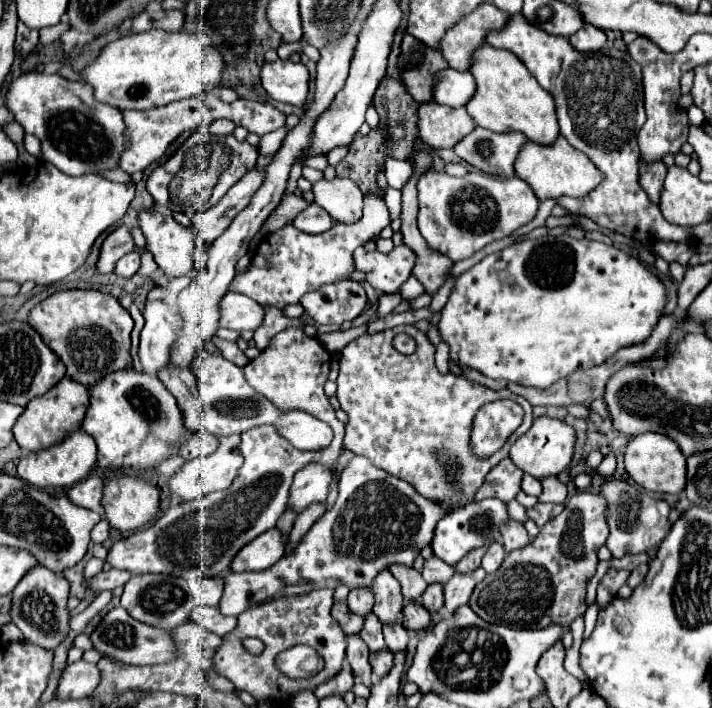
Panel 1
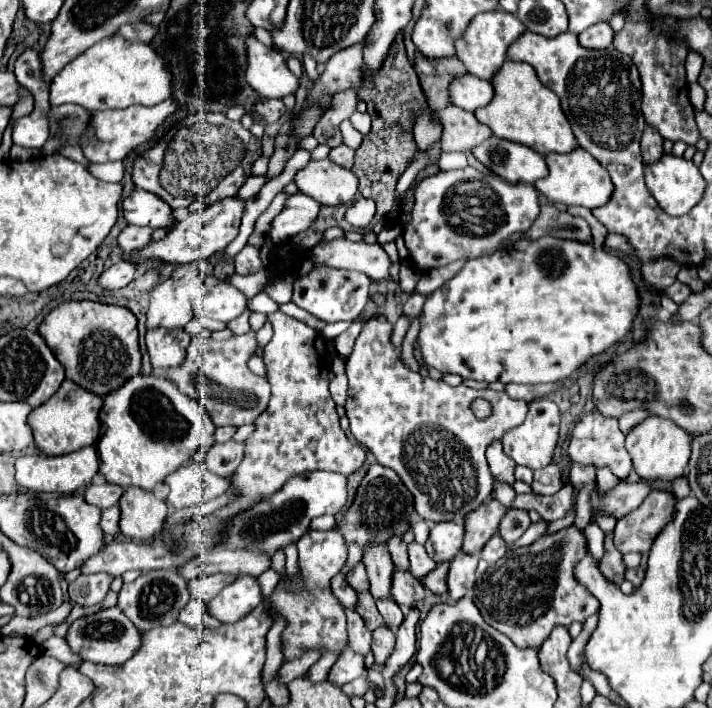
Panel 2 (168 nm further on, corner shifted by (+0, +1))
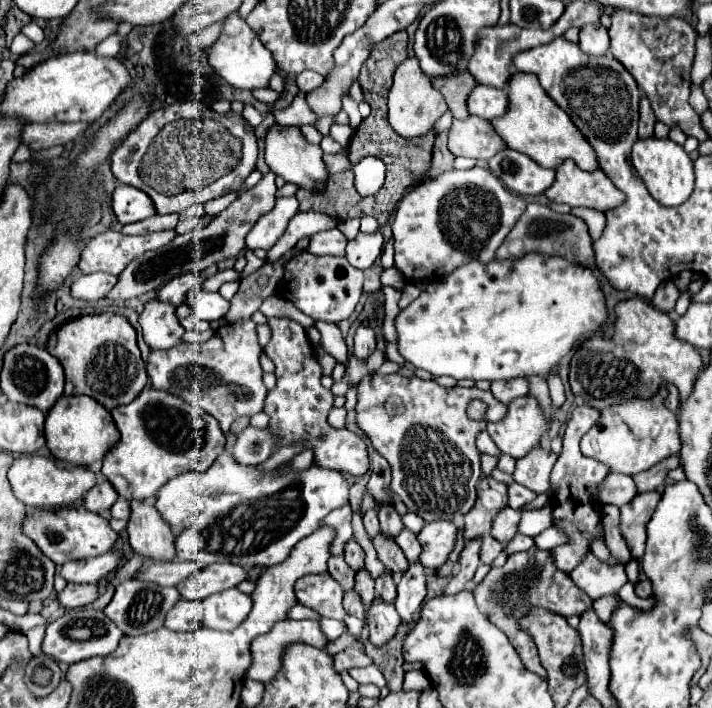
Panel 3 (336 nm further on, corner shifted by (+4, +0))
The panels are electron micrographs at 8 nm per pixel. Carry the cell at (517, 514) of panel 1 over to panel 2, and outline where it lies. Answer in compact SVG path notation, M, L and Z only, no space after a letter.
M496 482L496 484L494 484L494 490L496 490L496 500L502 502L502 506L512 508L512 502L514 502L514 498L516 498L514 488L508 486L508 484L500 484L500 482Z

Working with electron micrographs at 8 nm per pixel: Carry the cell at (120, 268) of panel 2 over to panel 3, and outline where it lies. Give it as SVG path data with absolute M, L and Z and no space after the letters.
M104 273L78 275L76 279L72 279L70 295L82 301L98 301L108 293L108 289L112 289L112 283L116 283L114 275L104 275Z

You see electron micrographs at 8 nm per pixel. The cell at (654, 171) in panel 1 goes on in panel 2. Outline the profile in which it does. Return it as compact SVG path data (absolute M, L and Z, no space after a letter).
M644 130L642 158L644 158L644 164L654 164L662 158L662 140L660 140L660 134L656 134L656 130Z

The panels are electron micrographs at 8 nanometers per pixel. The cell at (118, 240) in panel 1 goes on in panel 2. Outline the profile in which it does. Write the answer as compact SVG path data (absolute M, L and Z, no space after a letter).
M128 224L128 226L120 232L120 236L118 236L118 246L120 246L122 252L126 252L126 254L128 254L128 252L134 252L134 250L144 248L144 246L148 244L150 234L152 234L152 230L148 230L148 228L140 228L140 226Z

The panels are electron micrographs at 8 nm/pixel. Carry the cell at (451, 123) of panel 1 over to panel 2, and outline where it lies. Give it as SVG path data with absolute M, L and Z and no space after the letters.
M450 104L444 110L432 114L444 128L442 132L442 152L468 152L492 136L488 126L480 124L476 116L468 110L460 110Z

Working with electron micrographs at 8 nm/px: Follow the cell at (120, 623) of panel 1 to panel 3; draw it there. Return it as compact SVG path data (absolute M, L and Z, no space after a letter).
M70 609L60 619L46 627L46 635L42 641L42 653L64 663L76 663L96 655L108 655L118 647L122 631L102 613L96 609Z

